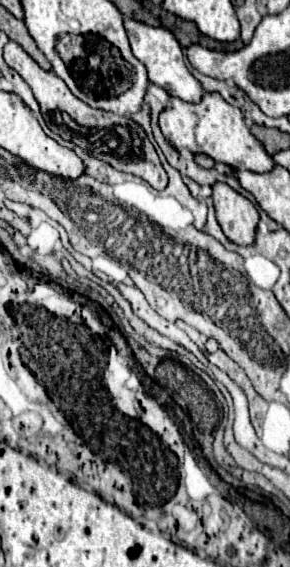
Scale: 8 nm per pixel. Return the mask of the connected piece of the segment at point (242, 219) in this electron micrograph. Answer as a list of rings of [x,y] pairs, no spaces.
[[[221,182],[213,186],[213,202],[223,234],[239,246],[251,246],[259,222],[257,208],[245,196]]]

